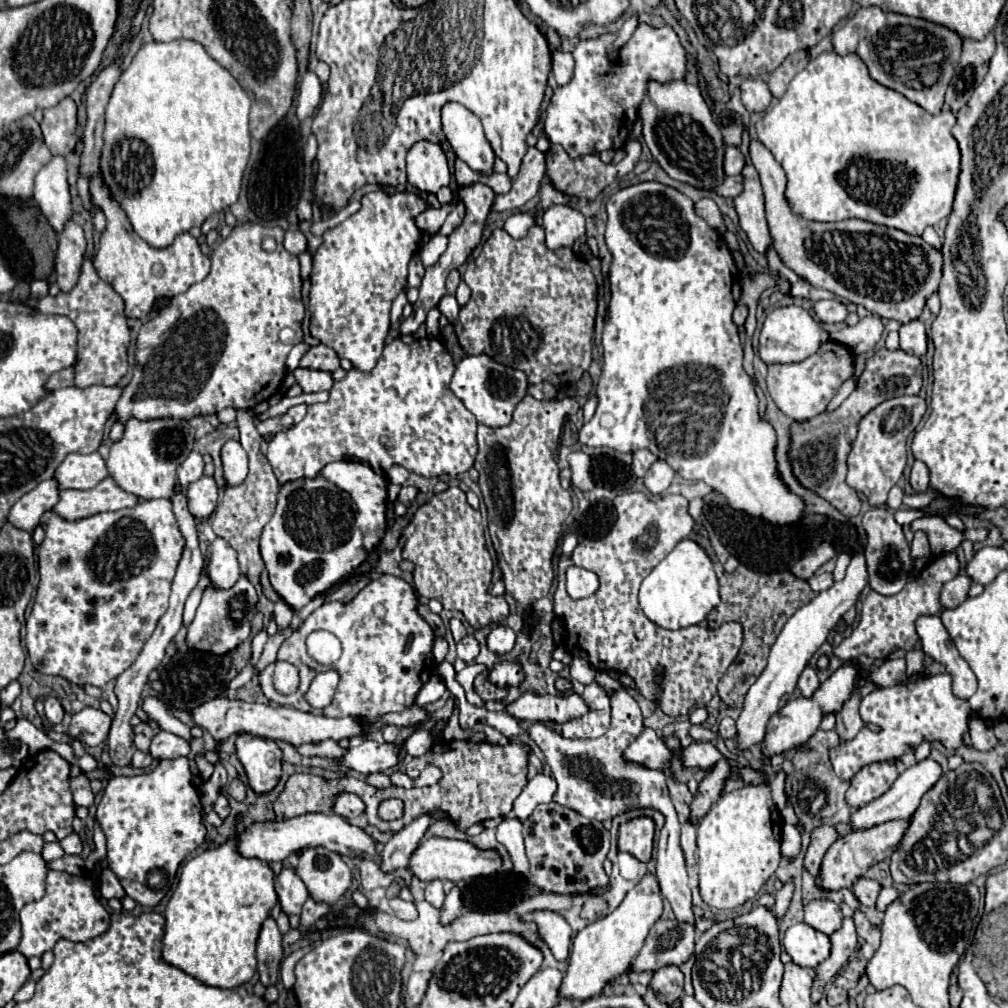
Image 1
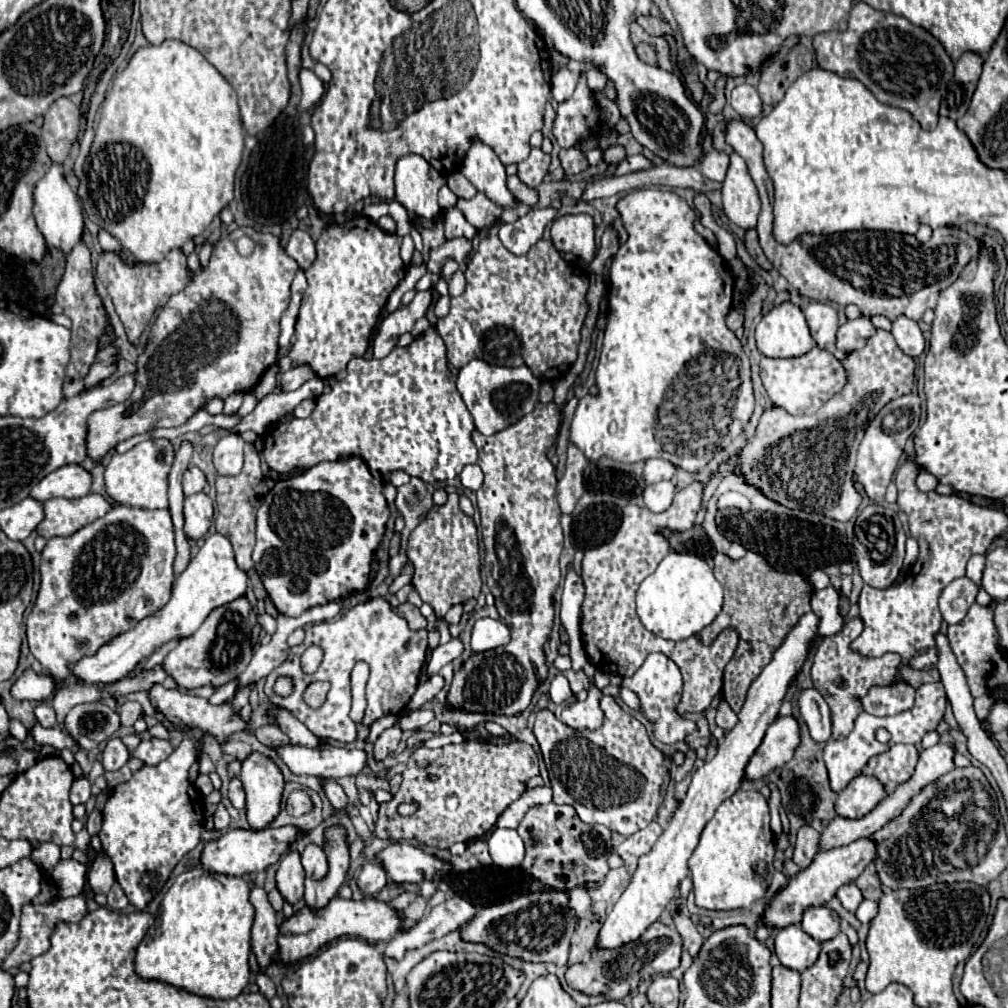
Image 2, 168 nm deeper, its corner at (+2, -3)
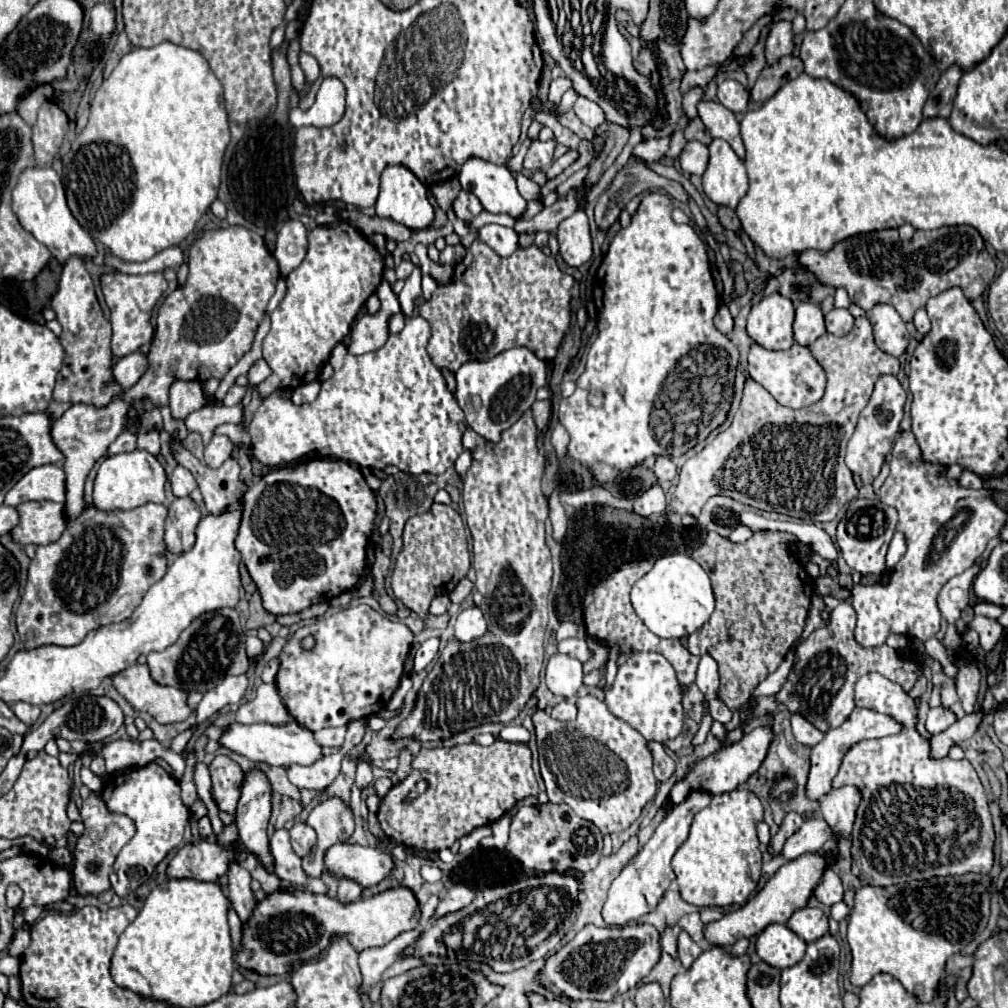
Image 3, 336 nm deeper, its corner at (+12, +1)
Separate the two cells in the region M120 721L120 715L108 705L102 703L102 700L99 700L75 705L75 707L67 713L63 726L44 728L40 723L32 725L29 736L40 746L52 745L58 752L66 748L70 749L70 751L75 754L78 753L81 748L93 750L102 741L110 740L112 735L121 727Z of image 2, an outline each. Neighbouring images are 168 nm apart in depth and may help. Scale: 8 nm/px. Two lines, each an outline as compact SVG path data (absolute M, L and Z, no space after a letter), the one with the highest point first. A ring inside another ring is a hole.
M99 700L75 705L75 707L67 713L65 721L63 722L63 728L65 728L66 732L70 734L73 739L78 741L82 749L93 750L102 741L112 738L112 735L121 727L120 721L120 715L108 705L102 703L102 700Z
M36 723L32 725L29 736L31 736L38 745L52 745L58 752L66 748L70 749L70 751L75 754L81 749L81 745L78 744L78 741L73 739L63 726L44 728L40 723Z

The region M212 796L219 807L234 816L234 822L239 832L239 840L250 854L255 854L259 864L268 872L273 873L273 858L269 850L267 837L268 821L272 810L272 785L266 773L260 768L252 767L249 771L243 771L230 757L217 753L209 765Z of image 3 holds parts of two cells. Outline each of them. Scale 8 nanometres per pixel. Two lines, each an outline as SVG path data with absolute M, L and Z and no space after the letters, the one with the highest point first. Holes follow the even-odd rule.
M217 753L209 765L212 796L219 807L230 815L235 815L245 771L230 757Z
M252 767L246 771L241 788L241 795L236 806L234 822L239 832L239 840L250 854L255 854L259 864L264 866L268 872L273 873L273 858L269 850L269 839L267 837L268 821L270 821L272 810L272 785L266 773L260 768Z

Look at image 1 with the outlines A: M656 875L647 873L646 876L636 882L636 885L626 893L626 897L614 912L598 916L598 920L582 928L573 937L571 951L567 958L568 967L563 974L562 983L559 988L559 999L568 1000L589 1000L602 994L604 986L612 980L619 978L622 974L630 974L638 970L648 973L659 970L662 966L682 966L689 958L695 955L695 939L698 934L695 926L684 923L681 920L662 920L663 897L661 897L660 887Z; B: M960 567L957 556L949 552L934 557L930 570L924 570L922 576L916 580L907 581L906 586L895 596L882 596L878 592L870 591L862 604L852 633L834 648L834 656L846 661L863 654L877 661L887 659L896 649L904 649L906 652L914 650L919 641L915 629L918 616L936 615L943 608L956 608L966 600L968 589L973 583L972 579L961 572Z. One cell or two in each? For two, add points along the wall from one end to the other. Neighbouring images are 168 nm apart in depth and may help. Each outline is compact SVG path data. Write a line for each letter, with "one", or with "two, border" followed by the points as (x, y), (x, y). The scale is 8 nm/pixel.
A: two, border (660, 919), (650, 928), (637, 955), (631, 962), (630, 971)
B: two, border (960, 572), (947, 581), (939, 591), (939, 600), (943, 607)

